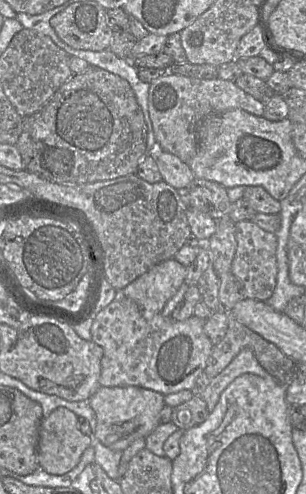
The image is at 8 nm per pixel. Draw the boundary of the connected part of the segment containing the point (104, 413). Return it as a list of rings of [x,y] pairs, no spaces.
[[[101,386],[90,398],[96,414],[94,439],[112,450],[123,451],[139,438],[146,438],[159,424],[160,412],[165,405],[164,395],[139,386]]]

